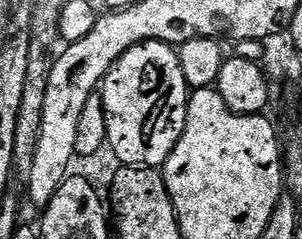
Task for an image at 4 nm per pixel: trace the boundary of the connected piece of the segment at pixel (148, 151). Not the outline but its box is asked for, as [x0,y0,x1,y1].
[99,41,191,169]

